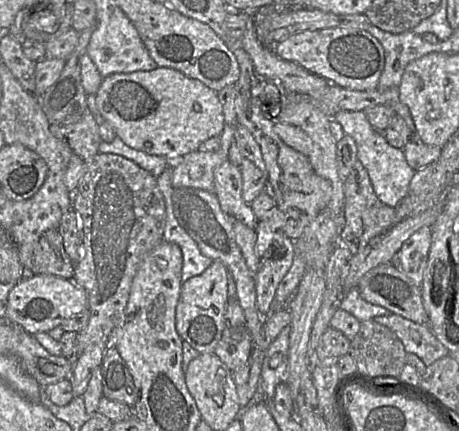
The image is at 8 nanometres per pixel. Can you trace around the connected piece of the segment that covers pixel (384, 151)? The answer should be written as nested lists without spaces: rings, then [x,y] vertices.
[[[340,111],[334,118],[341,124],[344,132],[352,137],[357,145],[357,160],[368,171],[375,194],[381,202],[395,208],[407,195],[409,184],[416,173],[405,158],[403,149],[391,146],[384,134],[375,129],[368,120],[366,112]]]

